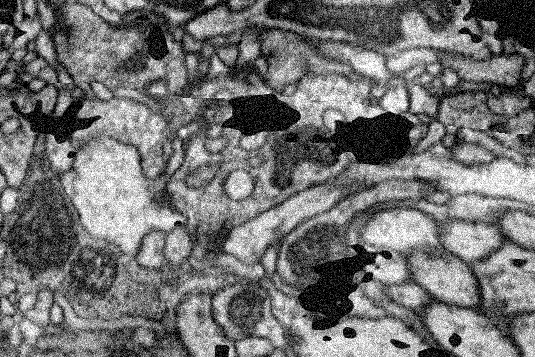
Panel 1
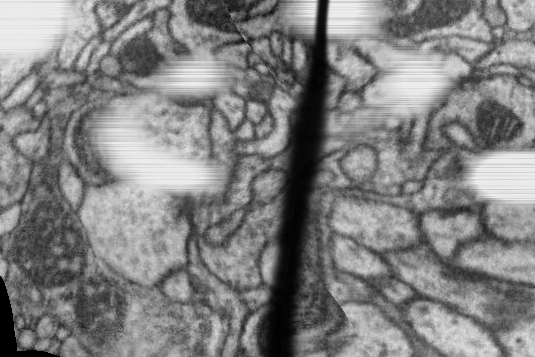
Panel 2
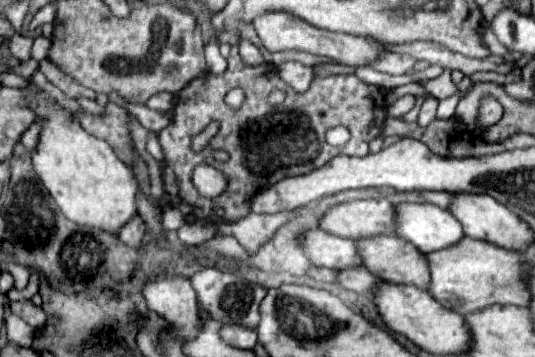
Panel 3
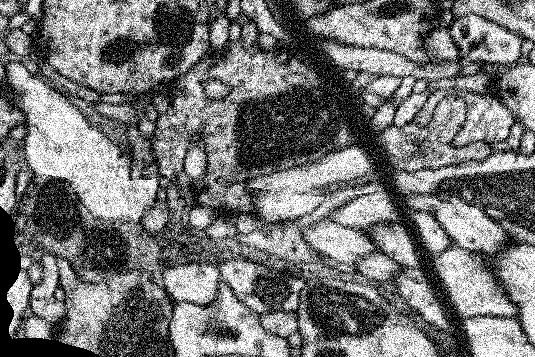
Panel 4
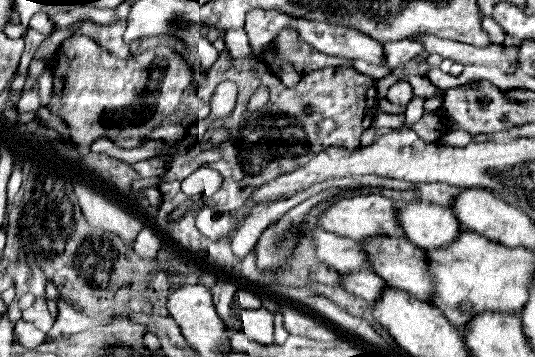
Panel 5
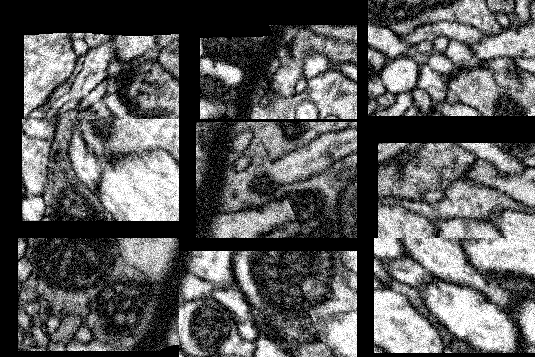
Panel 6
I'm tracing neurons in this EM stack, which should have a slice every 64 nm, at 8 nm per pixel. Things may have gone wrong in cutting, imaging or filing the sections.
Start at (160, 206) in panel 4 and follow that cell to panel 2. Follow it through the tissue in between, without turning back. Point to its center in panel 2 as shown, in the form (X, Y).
(178, 288)

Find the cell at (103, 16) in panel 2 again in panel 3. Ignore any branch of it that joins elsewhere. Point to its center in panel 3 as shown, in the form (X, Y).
(116, 1)

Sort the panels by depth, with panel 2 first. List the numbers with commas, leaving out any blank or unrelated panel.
2, 6, 1, 5, 3, 4

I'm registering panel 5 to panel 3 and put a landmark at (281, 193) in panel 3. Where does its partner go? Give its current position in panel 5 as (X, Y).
(269, 187)

